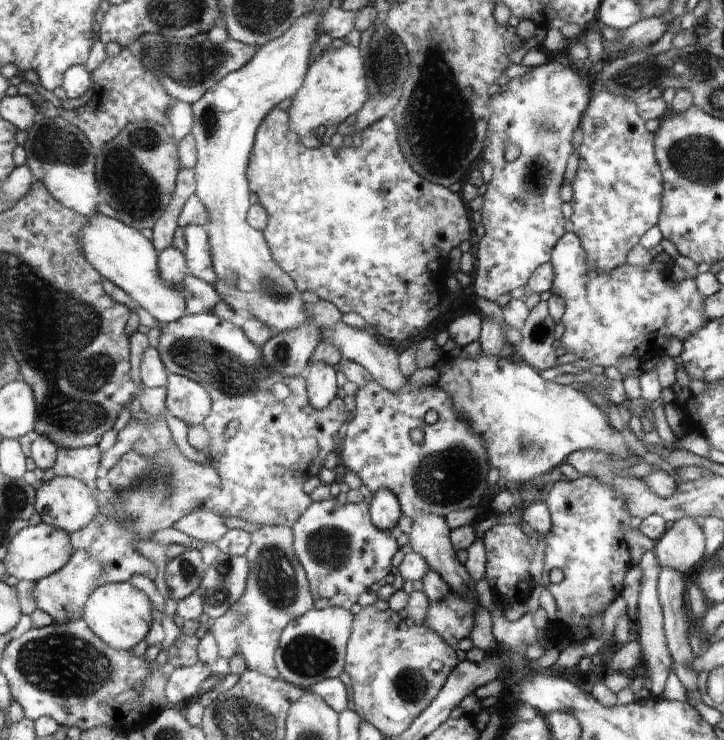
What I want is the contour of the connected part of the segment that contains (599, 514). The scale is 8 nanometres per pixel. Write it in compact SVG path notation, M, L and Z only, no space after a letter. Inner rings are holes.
M581 475L577 480L560 480L556 482L550 492L542 494L542 499L547 505L550 517L551 528L546 532L544 543L546 544L546 556L544 556L544 572L542 574L541 585L552 593L557 606L557 620L554 624L549 622L550 627L545 629L549 635L546 640L552 640L552 646L556 646L562 637L561 632L570 640L572 632L578 630L576 624L586 624L588 616L602 612L622 590L622 582L626 576L626 570L630 566L630 552L624 542L624 536L620 532L622 518L628 514L625 504L626 496L616 493L615 489L610 489L599 484L594 478ZM553 568L562 570L564 578L560 584L552 584L549 575Z

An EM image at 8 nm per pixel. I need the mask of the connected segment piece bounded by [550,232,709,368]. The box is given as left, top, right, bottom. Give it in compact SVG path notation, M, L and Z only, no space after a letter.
M568 232L560 238L559 243L553 248L550 263L553 265L554 294L561 295L566 300L566 312L562 316L564 323L564 335L561 338L562 346L567 346L568 352L575 353L580 359L589 360L593 365L615 368L626 354L640 354L638 350L644 350L646 336L650 340L662 340L662 338L678 338L686 341L704 322L706 318L706 304L699 294L694 279L684 280L679 286L670 284L662 278L660 272L654 268L634 267L624 264L614 268L611 272L596 273L586 264L587 254L579 237L575 233Z

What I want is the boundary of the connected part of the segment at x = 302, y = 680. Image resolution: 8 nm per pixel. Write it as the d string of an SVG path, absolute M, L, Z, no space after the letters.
M329 607L312 608L308 613L292 620L282 632L278 650L275 652L275 666L279 679L304 689L312 688L325 679L339 677L344 667L346 644L352 627L352 614L346 609Z

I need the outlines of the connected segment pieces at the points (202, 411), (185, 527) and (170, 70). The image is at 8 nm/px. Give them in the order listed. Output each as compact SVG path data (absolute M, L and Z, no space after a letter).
M169 375L166 380L166 407L172 417L187 426L203 424L211 413L211 396L202 385L181 375Z
M205 509L192 512L184 516L179 523L174 524L175 530L182 532L186 537L200 542L216 543L227 535L227 527L222 516Z
M157 33L144 34L123 48L130 49L136 58L139 58L152 73L156 74L164 90L172 99L190 105L200 100L211 87L214 87L229 73L248 64L258 50L254 46L243 44L229 37L223 44L215 46L208 39L198 44L193 38L176 39Z

